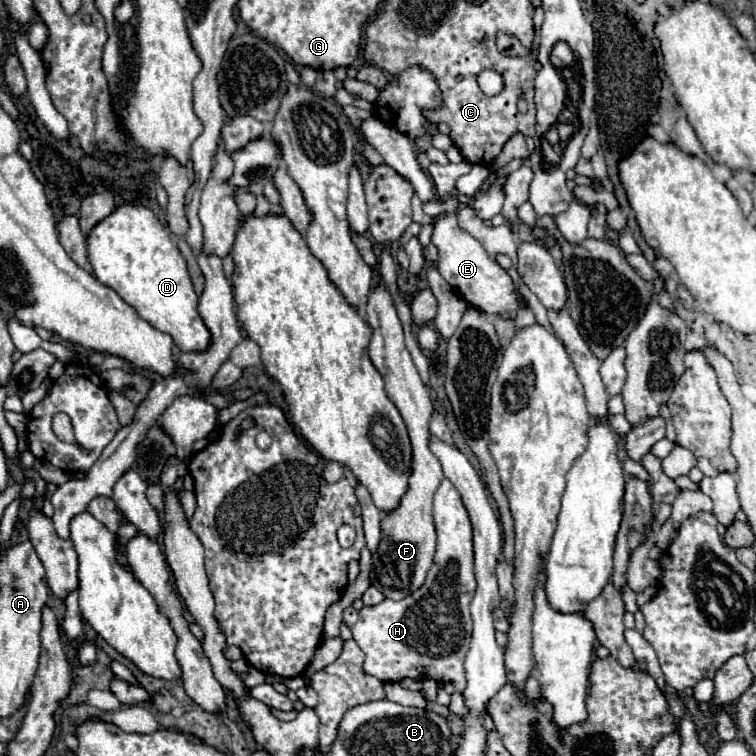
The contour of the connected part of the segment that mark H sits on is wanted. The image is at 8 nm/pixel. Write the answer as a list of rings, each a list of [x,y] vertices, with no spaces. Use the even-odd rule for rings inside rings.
[[[443,479],[433,501],[433,517],[435,517],[435,529],[437,529],[437,553],[433,567],[427,573],[425,583],[411,593],[409,597],[401,601],[385,599],[379,605],[363,607],[359,611],[357,623],[351,627],[353,639],[365,653],[365,673],[381,679],[381,681],[399,681],[405,677],[423,679],[433,677],[435,681],[451,681],[457,689],[467,685],[463,661],[467,655],[467,649],[471,645],[471,597],[475,595],[475,571],[473,571],[473,545],[471,545],[471,523],[467,509],[461,503],[461,497],[457,489]]]

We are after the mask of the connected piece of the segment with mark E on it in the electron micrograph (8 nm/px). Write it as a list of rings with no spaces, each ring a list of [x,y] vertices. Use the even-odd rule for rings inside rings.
[[[445,199],[443,203],[437,201],[429,201],[423,205],[423,211],[429,217],[441,215],[441,213],[449,213],[445,219],[435,221],[435,231],[431,237],[431,243],[439,249],[439,263],[437,269],[441,273],[441,277],[459,293],[463,295],[463,299],[473,305],[475,309],[489,313],[489,315],[499,315],[503,319],[515,319],[517,311],[521,309],[523,297],[519,293],[519,287],[513,283],[513,279],[507,275],[505,269],[501,269],[501,265],[491,259],[487,255],[487,251],[483,249],[483,245],[471,237],[469,233],[465,233],[463,229],[459,229],[457,221],[455,221],[455,207],[459,201],[455,199]]]

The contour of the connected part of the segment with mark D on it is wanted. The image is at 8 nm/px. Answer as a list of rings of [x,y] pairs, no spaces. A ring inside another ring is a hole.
[[[121,205],[87,235],[87,257],[95,277],[115,289],[141,319],[169,333],[181,351],[207,349],[211,335],[197,313],[197,295],[183,255],[167,227],[143,205]]]

